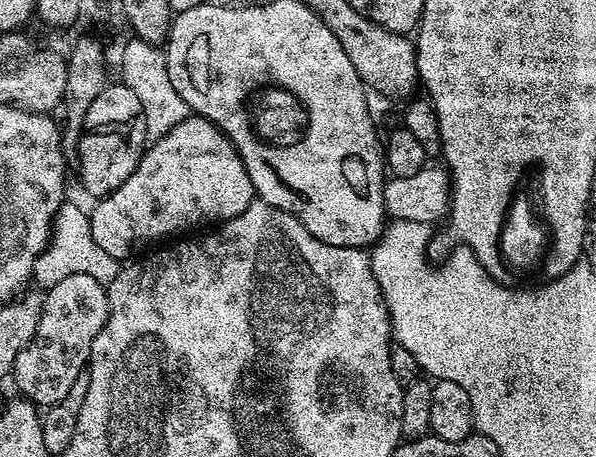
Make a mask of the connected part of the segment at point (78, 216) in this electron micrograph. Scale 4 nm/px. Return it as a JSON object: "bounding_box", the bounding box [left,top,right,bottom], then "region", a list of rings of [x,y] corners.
{"bounding_box":[33,203,120,287],"region":[[[65,203],[55,217],[51,243],[37,259],[33,281],[34,284],[43,285],[39,287],[50,287],[61,283],[61,279],[69,279],[69,275],[89,275],[106,287],[118,275],[120,268],[120,258],[107,254],[97,244],[97,239],[93,239],[93,227],[88,210],[83,210],[79,205]]]}

